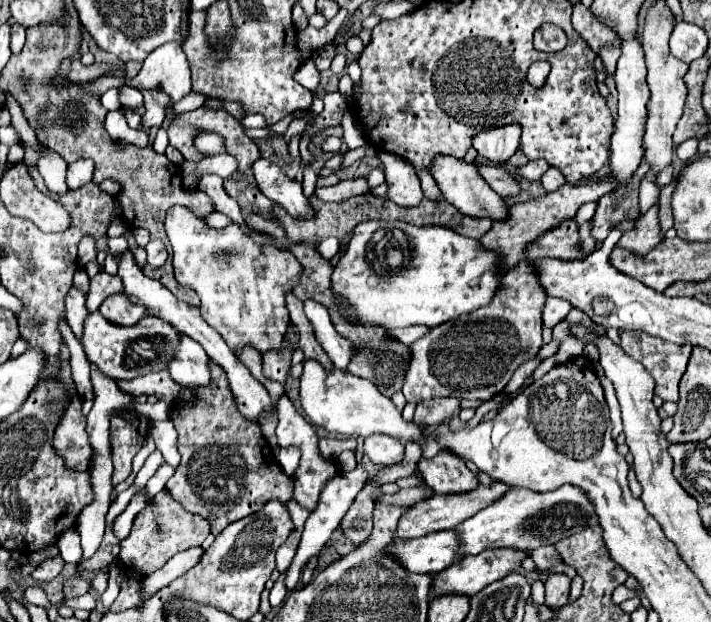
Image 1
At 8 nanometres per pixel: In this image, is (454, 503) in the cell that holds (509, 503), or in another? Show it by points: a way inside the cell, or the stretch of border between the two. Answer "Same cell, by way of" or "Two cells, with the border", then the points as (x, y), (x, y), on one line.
Two cells, with the border (454, 529), (457, 525), (460, 525), (460, 522), (464, 522), (465, 519), (471, 518), (480, 510), (491, 506), (492, 502), (503, 496), (511, 487)

